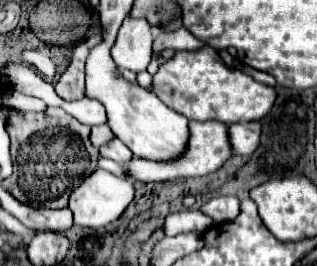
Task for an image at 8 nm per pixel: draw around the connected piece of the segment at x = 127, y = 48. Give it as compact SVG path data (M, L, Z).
M127 17L119 29L111 57L119 69L141 73L151 63L153 31L145 19Z

